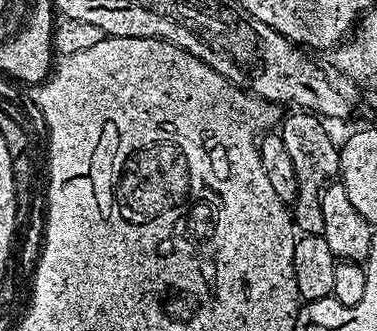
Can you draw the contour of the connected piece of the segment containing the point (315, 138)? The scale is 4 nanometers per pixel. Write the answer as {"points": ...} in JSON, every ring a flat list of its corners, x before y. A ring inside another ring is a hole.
{"points":[[299,110,287,115,290,116,281,120,280,134,298,182,298,195,292,204,292,223,302,235,321,235,324,229,324,213,320,210,322,190,338,175,340,147,337,142,334,144,333,137,326,132,327,124,319,116]]}

